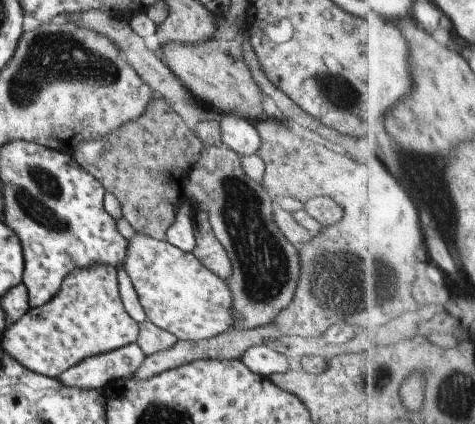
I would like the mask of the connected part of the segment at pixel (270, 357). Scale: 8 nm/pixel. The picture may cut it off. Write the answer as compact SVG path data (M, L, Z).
M263 345L246 348L241 361L252 373L262 378L284 373L288 367L286 356Z

